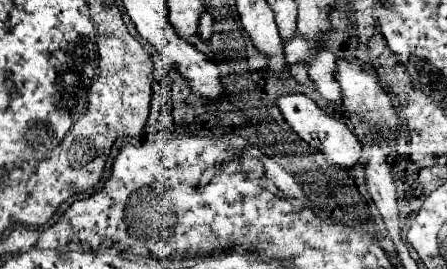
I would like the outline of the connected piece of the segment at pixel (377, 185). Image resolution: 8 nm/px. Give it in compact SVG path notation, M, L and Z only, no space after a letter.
M370 158L364 166L366 170L366 186L368 192L378 206L386 230L394 242L400 242L400 226L398 226L398 208L396 208L396 188L384 158Z

